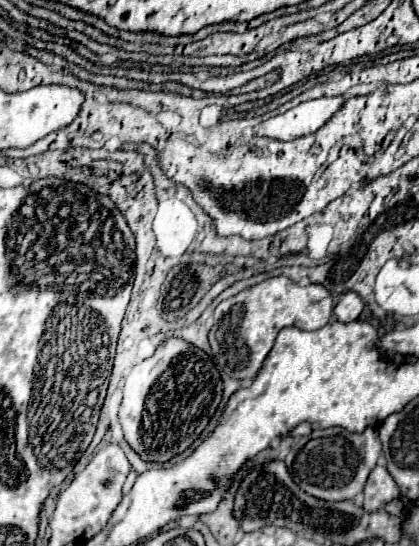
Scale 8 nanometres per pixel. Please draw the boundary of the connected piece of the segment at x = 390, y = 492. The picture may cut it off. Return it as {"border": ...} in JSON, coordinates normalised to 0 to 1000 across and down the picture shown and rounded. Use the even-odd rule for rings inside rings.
{"border":[[[897,853],[869,894],[869,934],[907,934],[950,908],[950,890],[931,864],[916,853]]]}

